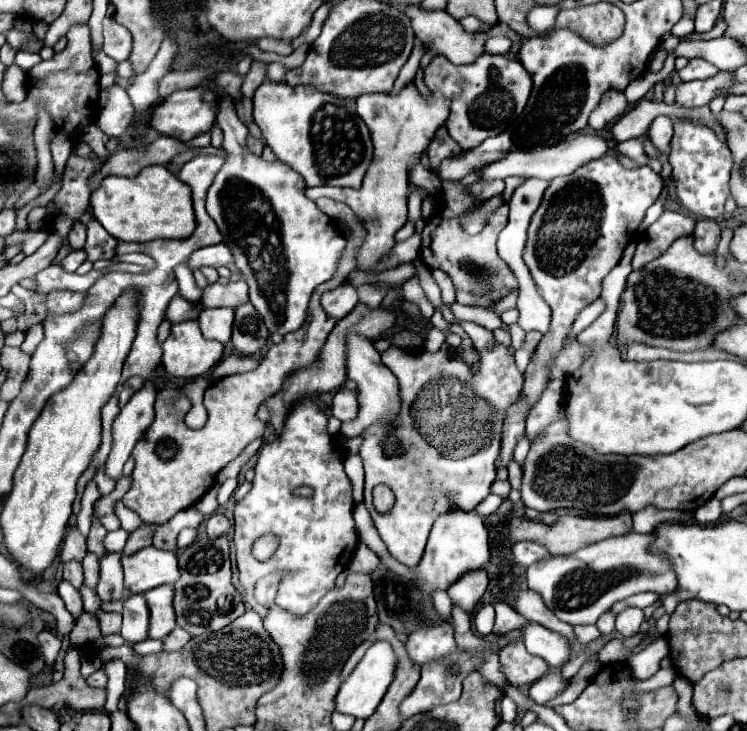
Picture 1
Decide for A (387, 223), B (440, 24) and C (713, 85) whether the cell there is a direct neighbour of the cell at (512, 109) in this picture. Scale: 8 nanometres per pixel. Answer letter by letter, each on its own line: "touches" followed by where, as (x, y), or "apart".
A: touches (448, 110)
B: touches (459, 63)
C: apart

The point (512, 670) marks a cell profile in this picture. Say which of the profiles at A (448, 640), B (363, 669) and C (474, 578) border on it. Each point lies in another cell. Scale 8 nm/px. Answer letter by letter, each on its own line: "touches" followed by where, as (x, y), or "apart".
A: apart
B: apart
C: apart

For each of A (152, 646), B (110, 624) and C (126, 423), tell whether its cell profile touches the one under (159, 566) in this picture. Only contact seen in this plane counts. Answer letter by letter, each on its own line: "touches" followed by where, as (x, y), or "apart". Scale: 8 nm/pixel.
A: apart
B: apart
C: apart

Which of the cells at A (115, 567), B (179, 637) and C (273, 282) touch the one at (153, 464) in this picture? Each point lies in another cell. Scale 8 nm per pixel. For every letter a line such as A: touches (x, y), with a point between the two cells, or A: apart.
A: apart
B: apart
C: touches (319, 286)

